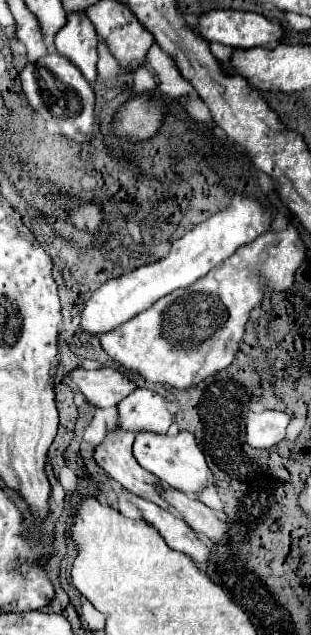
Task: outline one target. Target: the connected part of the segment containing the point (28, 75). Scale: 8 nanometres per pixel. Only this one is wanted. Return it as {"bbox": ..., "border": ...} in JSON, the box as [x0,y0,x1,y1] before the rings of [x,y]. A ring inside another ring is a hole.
{"bbox":[19,54,95,142],"border":[[[49,54],[43,60],[37,60],[33,64],[27,64],[23,72],[19,74],[23,92],[31,106],[35,106],[41,112],[51,112],[51,116],[57,120],[59,132],[73,140],[73,142],[89,142],[95,132],[95,92],[91,84],[85,80],[85,76],[75,68],[67,58],[59,54]]]}

